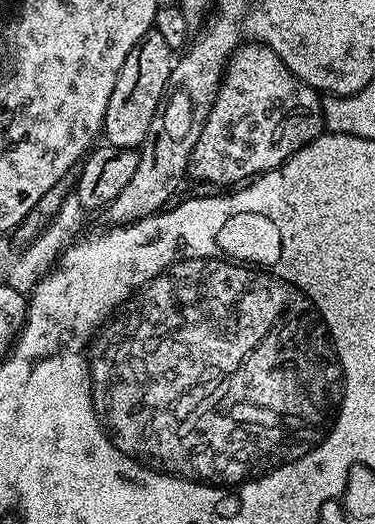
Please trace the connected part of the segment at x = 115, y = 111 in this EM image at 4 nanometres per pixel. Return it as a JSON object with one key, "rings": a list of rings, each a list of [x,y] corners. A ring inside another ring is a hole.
{"rings":[[[154,29],[147,31],[145,37],[133,45],[125,57],[125,65],[121,65],[117,85],[113,85],[113,97],[109,97],[109,105],[105,109],[101,135],[106,146],[142,148],[149,133],[149,125],[153,125],[153,117],[159,114],[169,90],[172,66],[173,52],[169,45],[165,45],[161,33]]]}

